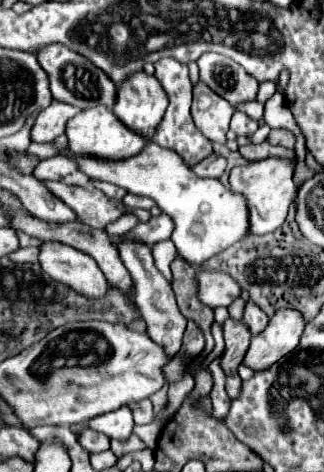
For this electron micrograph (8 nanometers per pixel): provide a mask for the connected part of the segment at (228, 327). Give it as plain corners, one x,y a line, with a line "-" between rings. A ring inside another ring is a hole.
227,318
223,322
223,336
225,336
225,354
223,354
221,366
227,376
225,388
231,398
237,398
239,386
241,386
241,378
237,374
237,368
243,362
243,356
247,352
251,332
247,332
247,324
243,324
243,320

